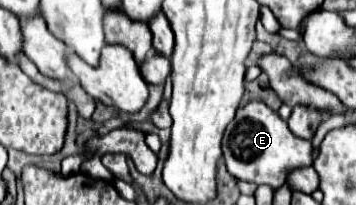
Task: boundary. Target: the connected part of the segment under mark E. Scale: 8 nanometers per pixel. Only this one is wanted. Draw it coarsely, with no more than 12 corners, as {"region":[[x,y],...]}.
{"region":[[263,101],[237,109],[223,135],[233,177],[281,187],[313,165],[295,137]]}

